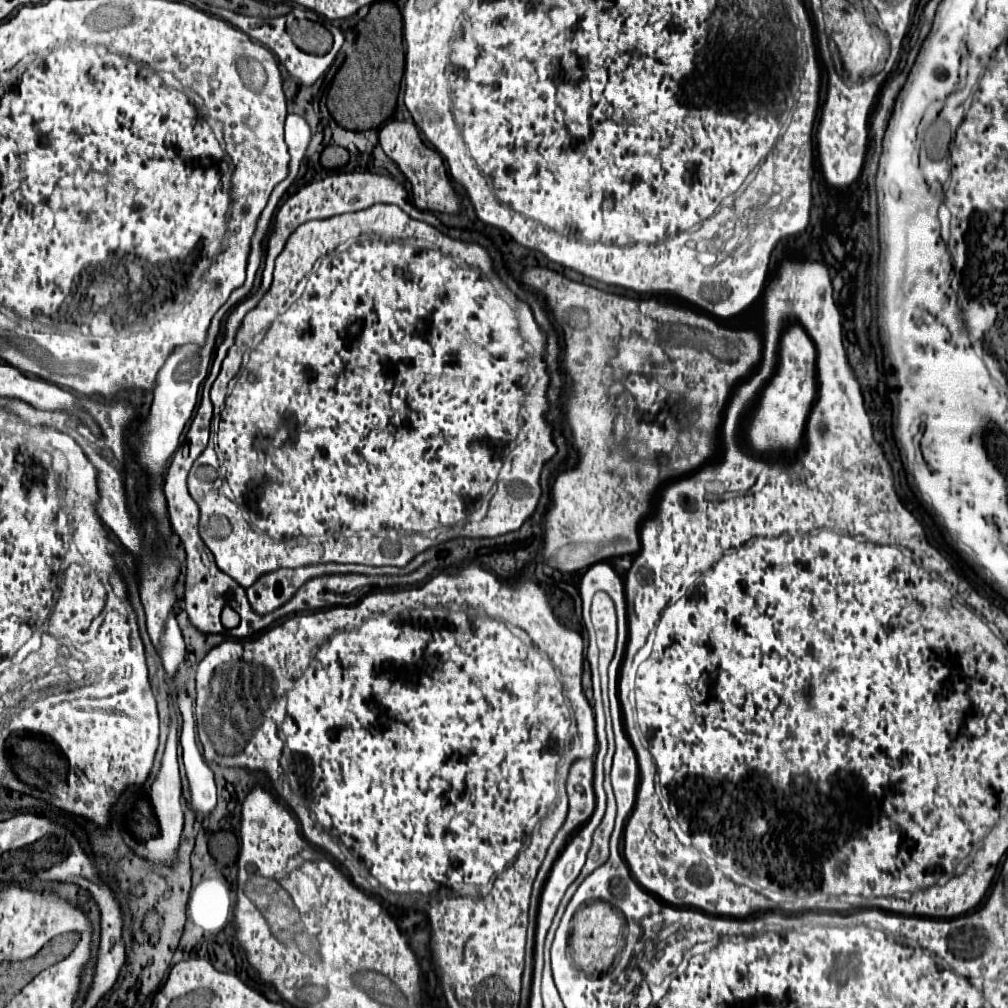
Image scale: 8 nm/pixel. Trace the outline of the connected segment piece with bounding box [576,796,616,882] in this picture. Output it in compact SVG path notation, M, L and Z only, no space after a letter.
M608 796L606 814L604 814L600 826L594 830L592 846L588 850L586 864L584 864L584 868L576 880L582 882L590 872L594 872L598 866L602 866L608 860L608 840L610 840L610 834L614 828L614 818L616 818L616 800L614 800L614 796Z

